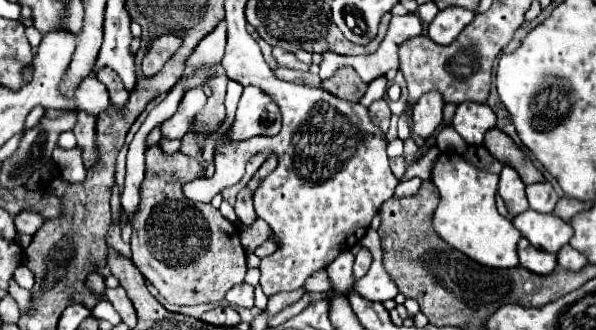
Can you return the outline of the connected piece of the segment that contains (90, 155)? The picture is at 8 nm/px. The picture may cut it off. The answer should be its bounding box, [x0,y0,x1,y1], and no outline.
[74,111,96,169]

